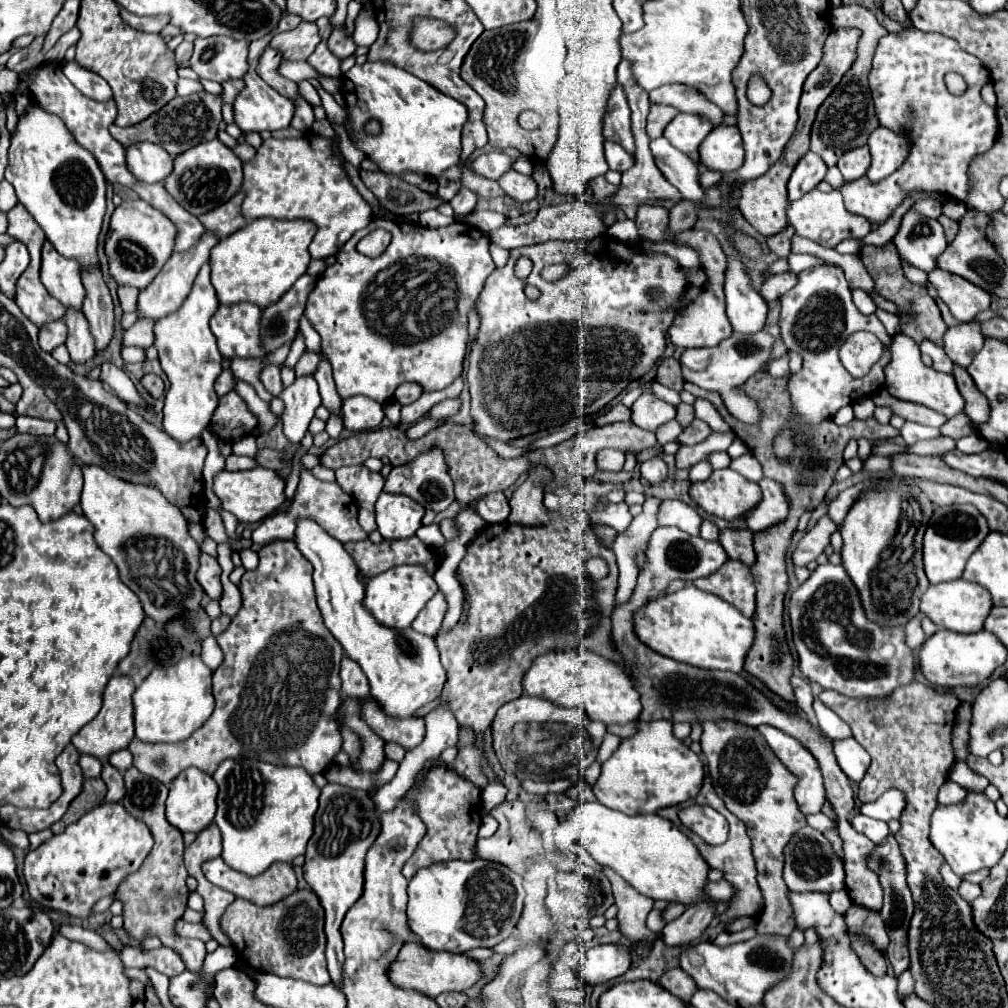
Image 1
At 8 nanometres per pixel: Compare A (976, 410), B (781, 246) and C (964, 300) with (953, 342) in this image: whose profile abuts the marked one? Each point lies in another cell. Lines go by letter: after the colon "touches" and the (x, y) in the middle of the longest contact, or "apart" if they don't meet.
A: touches (960, 365)
B: apart
C: touches (968, 321)

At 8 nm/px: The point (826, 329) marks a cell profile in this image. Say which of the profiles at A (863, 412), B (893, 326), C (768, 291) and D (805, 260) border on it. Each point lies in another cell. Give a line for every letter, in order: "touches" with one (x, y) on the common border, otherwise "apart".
A: touches (860, 397)
B: touches (883, 325)
C: touches (789, 289)
D: touches (811, 267)

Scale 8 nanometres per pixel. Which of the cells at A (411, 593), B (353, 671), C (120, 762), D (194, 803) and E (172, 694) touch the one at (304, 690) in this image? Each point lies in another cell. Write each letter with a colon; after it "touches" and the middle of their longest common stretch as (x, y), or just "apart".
A: apart
B: touches (340, 677)
C: touches (131, 755)
D: touches (186, 769)
E: touches (195, 730)

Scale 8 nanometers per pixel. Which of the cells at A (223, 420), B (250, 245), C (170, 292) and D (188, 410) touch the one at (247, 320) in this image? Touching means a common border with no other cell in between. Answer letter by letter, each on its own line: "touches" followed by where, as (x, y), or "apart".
A: apart
B: touches (241, 302)
C: apart
D: touches (214, 335)

